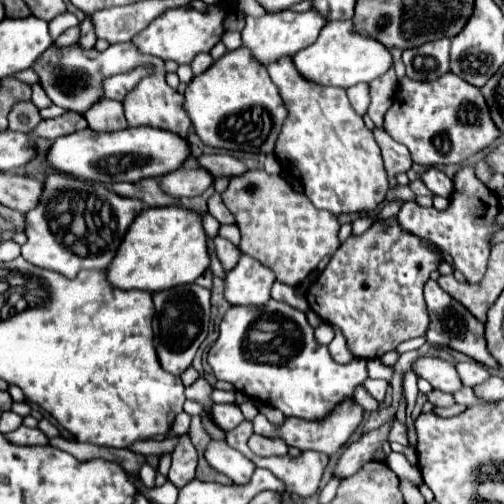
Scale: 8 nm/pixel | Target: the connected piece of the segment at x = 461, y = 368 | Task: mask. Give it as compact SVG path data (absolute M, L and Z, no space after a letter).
M478 362L456 364L456 370L458 370L458 374L466 386L476 386L476 384L482 384L484 380L490 378L490 370Z

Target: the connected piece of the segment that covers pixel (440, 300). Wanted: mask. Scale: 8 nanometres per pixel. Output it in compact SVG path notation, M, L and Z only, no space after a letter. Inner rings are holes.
M428 280L424 286L424 298L428 304L428 312L430 312L430 328L426 332L426 340L434 346L448 346L454 348L458 352L464 352L466 356L490 366L490 368L498 368L498 364L492 360L492 356L486 352L486 342L482 336L482 324L460 304L456 302L452 296L448 296L438 282Z

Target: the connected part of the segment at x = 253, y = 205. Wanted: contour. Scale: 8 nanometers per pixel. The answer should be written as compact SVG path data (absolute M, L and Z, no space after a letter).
M248 170L244 176L230 180L222 200L240 228L242 254L274 268L278 282L300 284L324 256L332 256L340 248L338 218L328 210L318 210L282 176L268 176L264 170Z

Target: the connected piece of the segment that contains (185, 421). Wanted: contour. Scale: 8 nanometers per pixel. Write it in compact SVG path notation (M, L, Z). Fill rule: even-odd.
M180 412L180 414L176 416L174 424L172 424L172 430L174 430L176 434L186 434L188 428L190 428L190 416L188 416L186 412Z

